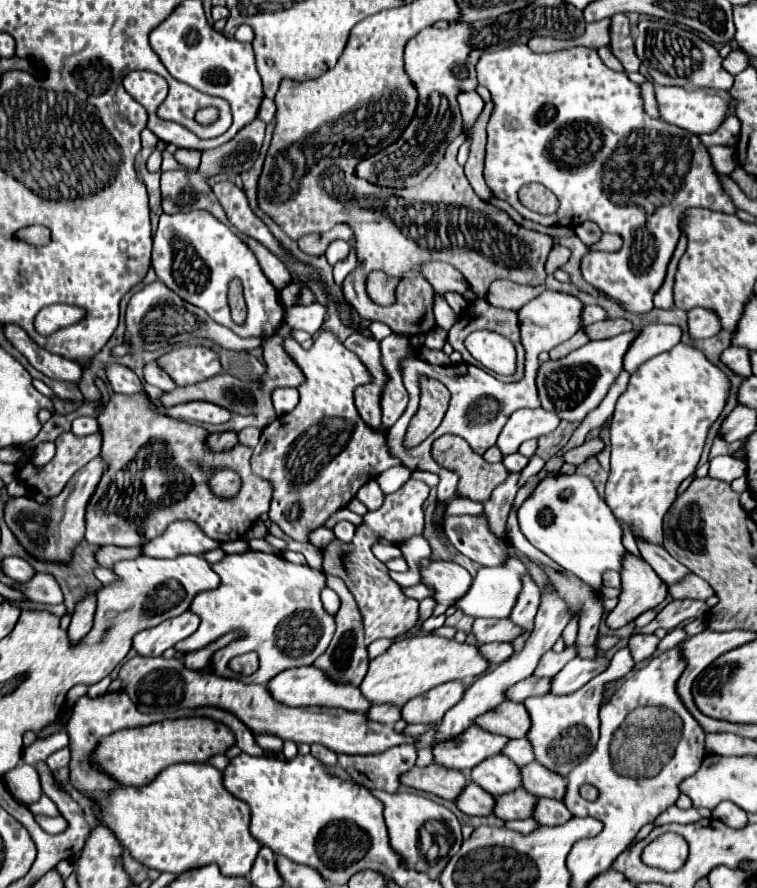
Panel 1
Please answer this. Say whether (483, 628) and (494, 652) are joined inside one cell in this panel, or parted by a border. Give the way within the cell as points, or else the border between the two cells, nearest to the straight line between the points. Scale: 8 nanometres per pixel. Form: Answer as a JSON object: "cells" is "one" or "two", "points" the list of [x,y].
{"cells":"two","points":[[479,645],[495,642],[511,642]]}

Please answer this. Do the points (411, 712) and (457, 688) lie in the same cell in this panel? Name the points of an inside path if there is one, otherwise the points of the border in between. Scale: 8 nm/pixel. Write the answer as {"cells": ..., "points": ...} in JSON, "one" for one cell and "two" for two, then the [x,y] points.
{"cells":"one","points":[[419,718]]}

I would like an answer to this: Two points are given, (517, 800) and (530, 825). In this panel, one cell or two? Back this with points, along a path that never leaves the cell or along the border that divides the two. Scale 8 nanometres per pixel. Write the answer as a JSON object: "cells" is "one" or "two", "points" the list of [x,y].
{"cells":"two","points":[[505,822],[511,820],[533,818]]}

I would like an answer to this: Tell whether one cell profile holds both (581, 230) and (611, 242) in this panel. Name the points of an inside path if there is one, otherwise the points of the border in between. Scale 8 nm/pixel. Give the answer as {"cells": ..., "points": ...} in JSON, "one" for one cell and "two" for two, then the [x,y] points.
{"cells":"two","points":[[588,247],[593,246],[594,243],[597,243],[601,239],[603,232]]}

